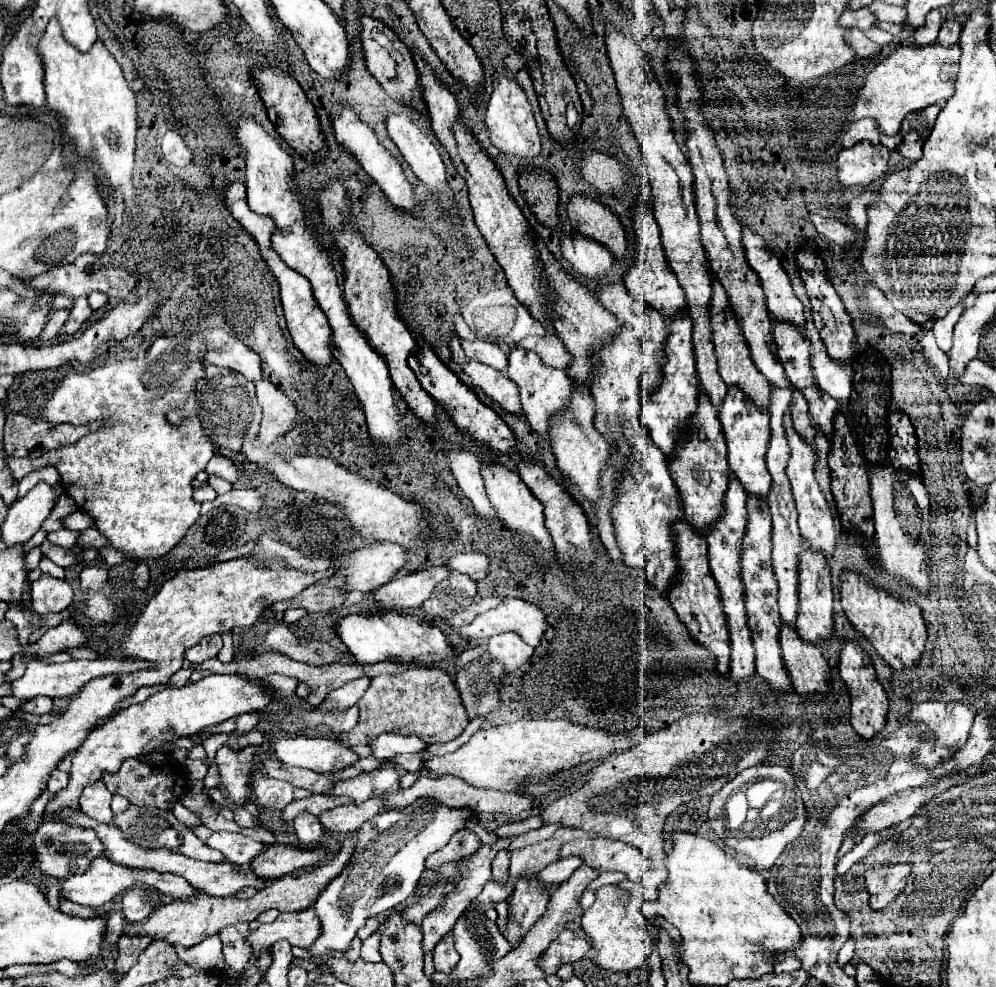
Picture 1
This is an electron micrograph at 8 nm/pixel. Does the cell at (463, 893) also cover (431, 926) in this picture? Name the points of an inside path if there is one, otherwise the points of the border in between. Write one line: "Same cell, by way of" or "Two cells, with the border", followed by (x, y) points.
Same cell, by way of (451, 915)

